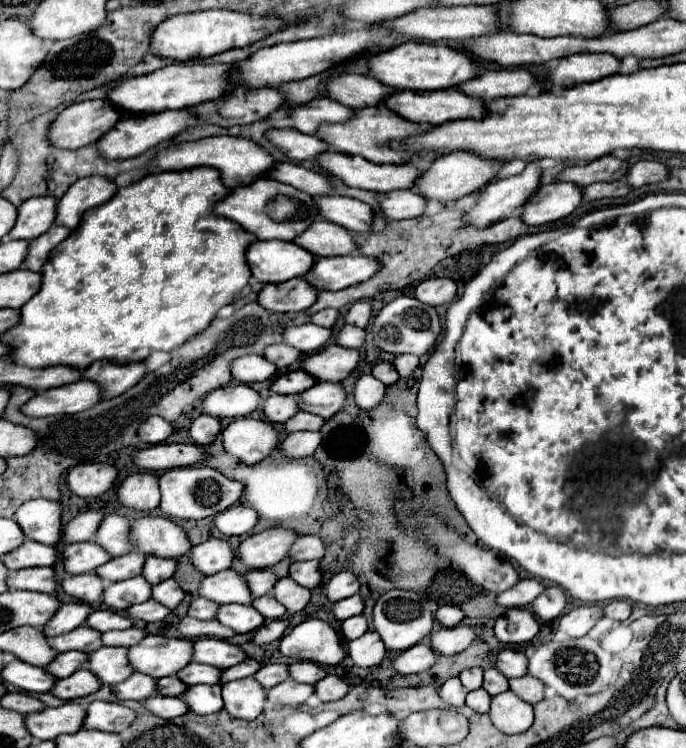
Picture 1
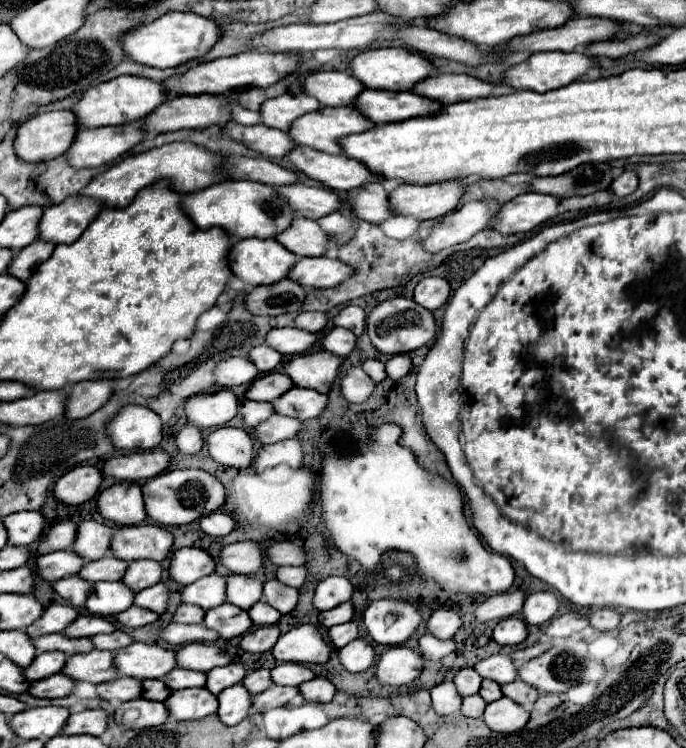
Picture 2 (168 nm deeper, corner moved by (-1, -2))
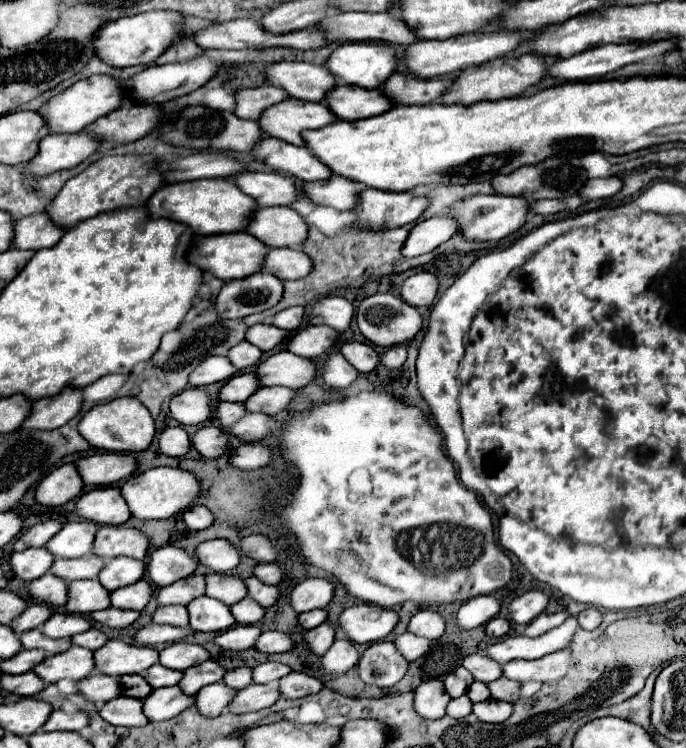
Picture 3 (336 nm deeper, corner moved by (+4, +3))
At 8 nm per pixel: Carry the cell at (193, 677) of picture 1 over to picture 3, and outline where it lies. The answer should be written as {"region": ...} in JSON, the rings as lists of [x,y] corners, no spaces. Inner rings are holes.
{"region":[[[154,664],[152,668],[148,668],[146,672],[146,680],[150,682],[152,688],[164,688],[164,686],[174,686],[182,680],[184,672],[178,670],[168,670],[162,664]]]}

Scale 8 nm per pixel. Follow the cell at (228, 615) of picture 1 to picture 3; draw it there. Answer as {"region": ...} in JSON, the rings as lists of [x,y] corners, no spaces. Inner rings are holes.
{"region":[[[202,596],[188,604],[190,628],[196,632],[224,632],[236,624],[230,608],[220,600]]]}

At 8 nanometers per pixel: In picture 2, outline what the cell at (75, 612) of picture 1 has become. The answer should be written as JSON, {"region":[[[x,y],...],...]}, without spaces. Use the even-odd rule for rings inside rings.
{"region":[[[53,603],[49,605],[43,615],[31,623],[25,633],[35,639],[35,637],[41,637],[41,635],[47,635],[47,633],[61,633],[69,623],[73,623],[77,619],[77,609],[73,609],[71,605],[61,605],[61,603]]]}

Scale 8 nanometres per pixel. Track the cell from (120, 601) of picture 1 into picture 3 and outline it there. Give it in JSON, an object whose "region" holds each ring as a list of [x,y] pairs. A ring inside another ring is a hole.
{"region":[[[74,580],[68,584],[68,612],[90,614],[110,608],[110,592],[98,580]]]}

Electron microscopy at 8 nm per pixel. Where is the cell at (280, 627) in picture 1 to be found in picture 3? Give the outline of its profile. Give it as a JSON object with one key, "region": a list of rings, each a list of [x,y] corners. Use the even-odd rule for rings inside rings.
{"region":[[[236,624],[230,630],[218,634],[214,638],[214,644],[218,644],[224,650],[248,650],[248,648],[254,648],[260,634],[262,634],[262,628],[256,624],[250,624],[250,626]]]}

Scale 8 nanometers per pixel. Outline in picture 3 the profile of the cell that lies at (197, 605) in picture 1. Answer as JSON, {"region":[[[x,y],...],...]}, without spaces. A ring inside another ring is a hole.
{"region":[[[160,606],[154,612],[156,624],[172,624],[172,626],[188,626],[188,608],[186,606]]]}

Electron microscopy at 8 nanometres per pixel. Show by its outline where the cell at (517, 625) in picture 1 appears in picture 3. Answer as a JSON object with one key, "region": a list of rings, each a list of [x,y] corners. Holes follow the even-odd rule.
{"region":[[[492,618],[488,624],[486,624],[486,634],[490,638],[504,638],[510,630],[510,622],[506,618]]]}

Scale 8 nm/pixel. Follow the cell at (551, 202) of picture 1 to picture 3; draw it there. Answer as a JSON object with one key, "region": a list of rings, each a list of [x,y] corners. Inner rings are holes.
{"region":[[[472,196],[468,200],[456,202],[450,210],[458,218],[458,226],[468,240],[502,240],[514,232],[518,232],[530,214],[528,200],[520,200],[520,196]]]}

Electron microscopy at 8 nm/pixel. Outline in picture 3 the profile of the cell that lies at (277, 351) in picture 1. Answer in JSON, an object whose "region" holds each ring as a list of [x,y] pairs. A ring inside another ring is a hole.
{"region":[[[248,340],[236,344],[234,348],[230,348],[228,352],[228,358],[232,360],[232,364],[238,368],[238,370],[248,370],[252,366],[256,366],[260,362],[260,356],[262,356],[262,350],[256,348],[254,344],[248,344]]]}

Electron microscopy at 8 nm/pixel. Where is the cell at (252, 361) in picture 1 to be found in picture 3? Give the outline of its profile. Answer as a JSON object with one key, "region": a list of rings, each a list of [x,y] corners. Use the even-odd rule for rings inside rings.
{"region":[[[210,356],[194,368],[194,372],[190,374],[190,384],[192,386],[208,386],[208,384],[214,384],[220,380],[228,380],[236,372],[238,370],[226,356]]]}

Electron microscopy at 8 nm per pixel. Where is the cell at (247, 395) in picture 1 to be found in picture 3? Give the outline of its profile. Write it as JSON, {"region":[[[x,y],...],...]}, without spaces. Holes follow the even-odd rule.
{"region":[[[188,388],[172,398],[170,412],[180,424],[202,424],[212,416],[214,406],[206,390]]]}

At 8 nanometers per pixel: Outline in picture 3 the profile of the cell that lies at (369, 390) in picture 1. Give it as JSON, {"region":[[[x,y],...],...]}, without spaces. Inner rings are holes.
{"region":[[[332,352],[328,362],[324,364],[322,378],[328,386],[338,388],[338,390],[346,390],[358,378],[358,372],[356,372],[356,368],[352,368],[352,364],[348,364],[348,360],[342,354]]]}

